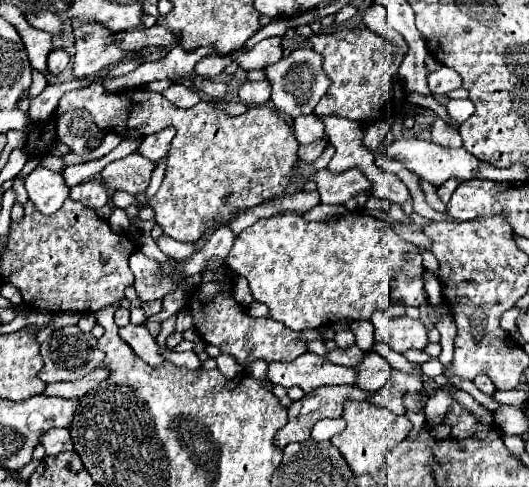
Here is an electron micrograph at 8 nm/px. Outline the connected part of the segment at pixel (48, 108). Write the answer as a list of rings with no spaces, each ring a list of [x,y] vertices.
[[[75,78],[71,82],[61,82],[61,84],[49,84],[37,98],[31,100],[29,118],[39,120],[39,122],[49,120],[63,94],[67,94],[71,90],[77,90],[77,88],[83,88],[83,86],[89,86],[89,84],[91,84],[91,80],[79,80],[79,78]]]

